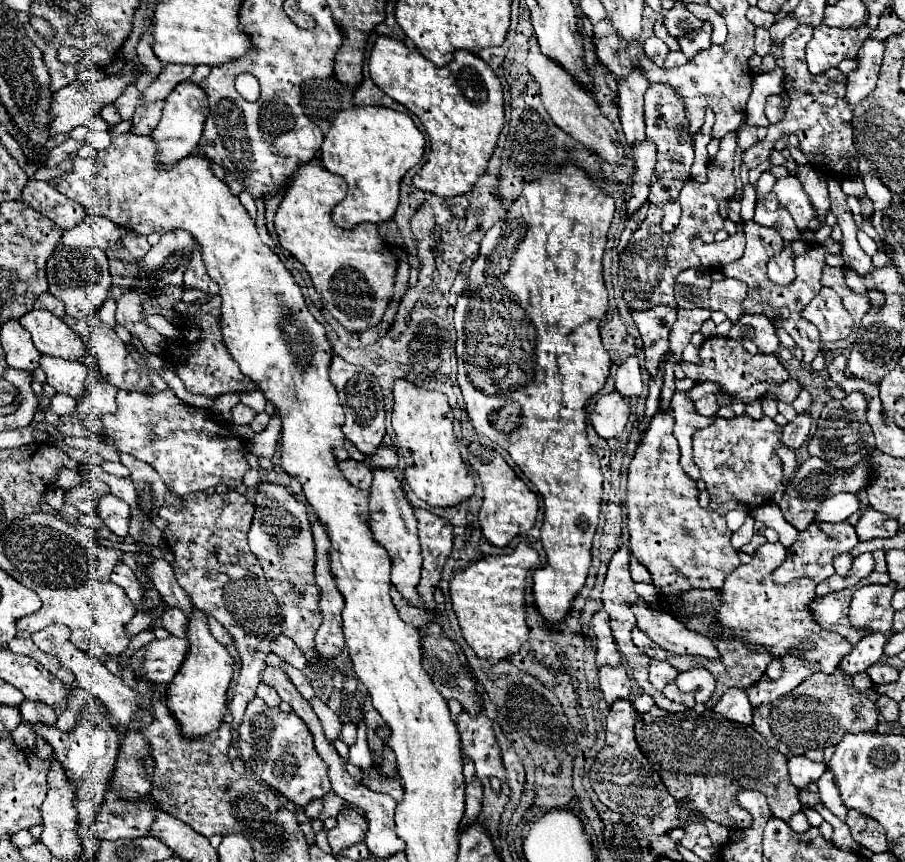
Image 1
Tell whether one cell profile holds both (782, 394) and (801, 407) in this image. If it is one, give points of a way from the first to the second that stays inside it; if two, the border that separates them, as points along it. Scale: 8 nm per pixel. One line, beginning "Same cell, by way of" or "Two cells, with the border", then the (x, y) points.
Two cells, with the border (791, 404), (799, 396), (799, 393), (801, 392), (802, 388)

